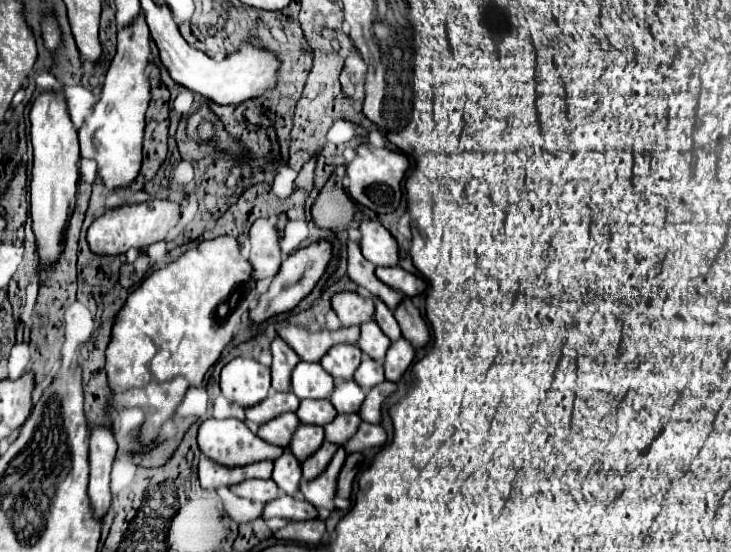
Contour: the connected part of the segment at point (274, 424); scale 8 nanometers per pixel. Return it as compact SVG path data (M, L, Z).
M287 412L271 422L267 422L265 426L259 428L259 436L269 442L269 444L275 444L275 446L281 446L281 448L287 448L289 442L291 442L291 436L293 432L297 430L299 426L299 418L293 414L293 412Z

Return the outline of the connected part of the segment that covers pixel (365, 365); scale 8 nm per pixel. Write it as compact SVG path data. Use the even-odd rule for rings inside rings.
M363 356L363 362L355 372L355 382L361 384L361 388L367 392L369 388L379 384L381 380L385 380L383 366L379 362L375 362L375 360L369 360L369 356Z

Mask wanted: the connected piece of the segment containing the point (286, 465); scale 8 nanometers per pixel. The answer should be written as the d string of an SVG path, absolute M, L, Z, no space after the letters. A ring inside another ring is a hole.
M285 450L283 456L275 462L273 480L289 496L295 496L299 492L299 484L301 484L301 464L299 464L299 460L289 450Z

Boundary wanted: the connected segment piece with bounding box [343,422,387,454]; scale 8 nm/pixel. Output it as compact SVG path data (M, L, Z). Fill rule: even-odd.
M363 422L357 430L357 434L343 446L347 454L353 454L353 452L361 452L361 450L367 450L367 448L375 448L375 446L383 446L387 440L387 434L381 426L377 424L369 424L369 422Z

